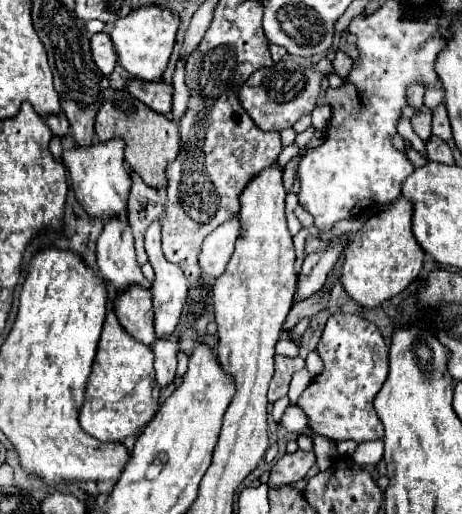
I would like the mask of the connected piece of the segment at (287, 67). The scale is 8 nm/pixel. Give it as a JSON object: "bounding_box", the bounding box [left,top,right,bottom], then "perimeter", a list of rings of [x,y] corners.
{"bounding_box":[239,57,335,131],"perimeter":[[[325,57],[317,61],[309,71],[305,71],[295,61],[279,61],[273,67],[263,67],[255,71],[241,87],[239,99],[263,131],[281,131],[285,127],[293,127],[303,115],[309,115],[317,107],[321,81],[331,73],[335,73],[335,69]]]}

